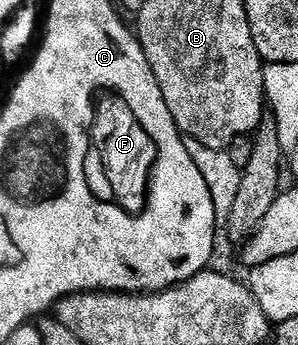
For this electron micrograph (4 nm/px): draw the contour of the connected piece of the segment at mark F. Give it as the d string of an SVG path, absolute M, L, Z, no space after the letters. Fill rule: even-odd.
M120 94L105 96L108 97L101 97L97 101L91 131L92 142L97 153L100 152L113 201L124 212L139 215L148 202L148 183L157 158L157 148L146 130L134 118L131 101Z

